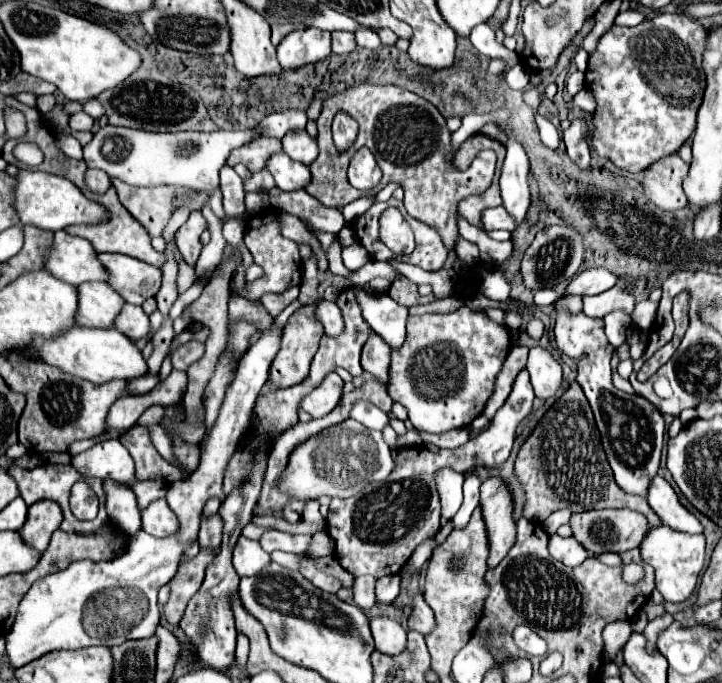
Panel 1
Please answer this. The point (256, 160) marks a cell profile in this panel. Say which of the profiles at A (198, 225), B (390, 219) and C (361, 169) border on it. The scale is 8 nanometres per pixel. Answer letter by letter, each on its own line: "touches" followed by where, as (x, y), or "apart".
A: apart
B: apart
C: apart

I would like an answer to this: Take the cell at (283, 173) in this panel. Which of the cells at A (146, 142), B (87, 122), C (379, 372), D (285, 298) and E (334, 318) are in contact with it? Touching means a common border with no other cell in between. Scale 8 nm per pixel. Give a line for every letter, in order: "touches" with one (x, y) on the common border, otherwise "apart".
A: apart
B: apart
C: apart
D: apart
E: apart

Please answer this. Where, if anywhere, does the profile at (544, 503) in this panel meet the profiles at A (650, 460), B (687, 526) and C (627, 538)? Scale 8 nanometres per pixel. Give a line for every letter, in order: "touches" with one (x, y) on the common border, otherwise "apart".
A: touches (602, 445)
B: touches (653, 510)
C: touches (617, 508)

